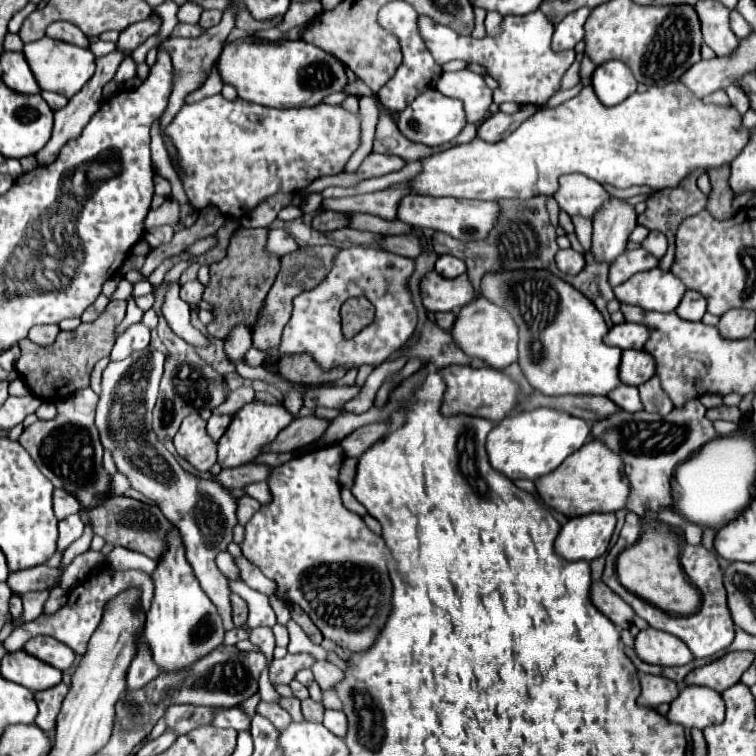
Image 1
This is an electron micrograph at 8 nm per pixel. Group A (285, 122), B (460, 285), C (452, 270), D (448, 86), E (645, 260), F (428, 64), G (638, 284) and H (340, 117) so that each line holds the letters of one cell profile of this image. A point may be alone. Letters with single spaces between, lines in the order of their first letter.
A H
B
C
D
E
F
G

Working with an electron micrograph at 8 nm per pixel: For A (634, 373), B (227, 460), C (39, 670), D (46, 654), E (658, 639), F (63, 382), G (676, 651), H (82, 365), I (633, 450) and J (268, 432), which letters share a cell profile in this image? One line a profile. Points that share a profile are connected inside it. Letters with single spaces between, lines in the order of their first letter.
A
B J
C
D
E G
F H
I

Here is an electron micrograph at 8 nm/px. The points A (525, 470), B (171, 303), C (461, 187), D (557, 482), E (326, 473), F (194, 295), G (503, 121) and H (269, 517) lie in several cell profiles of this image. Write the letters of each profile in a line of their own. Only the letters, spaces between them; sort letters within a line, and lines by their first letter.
A
B
C
D
E H
F
G

